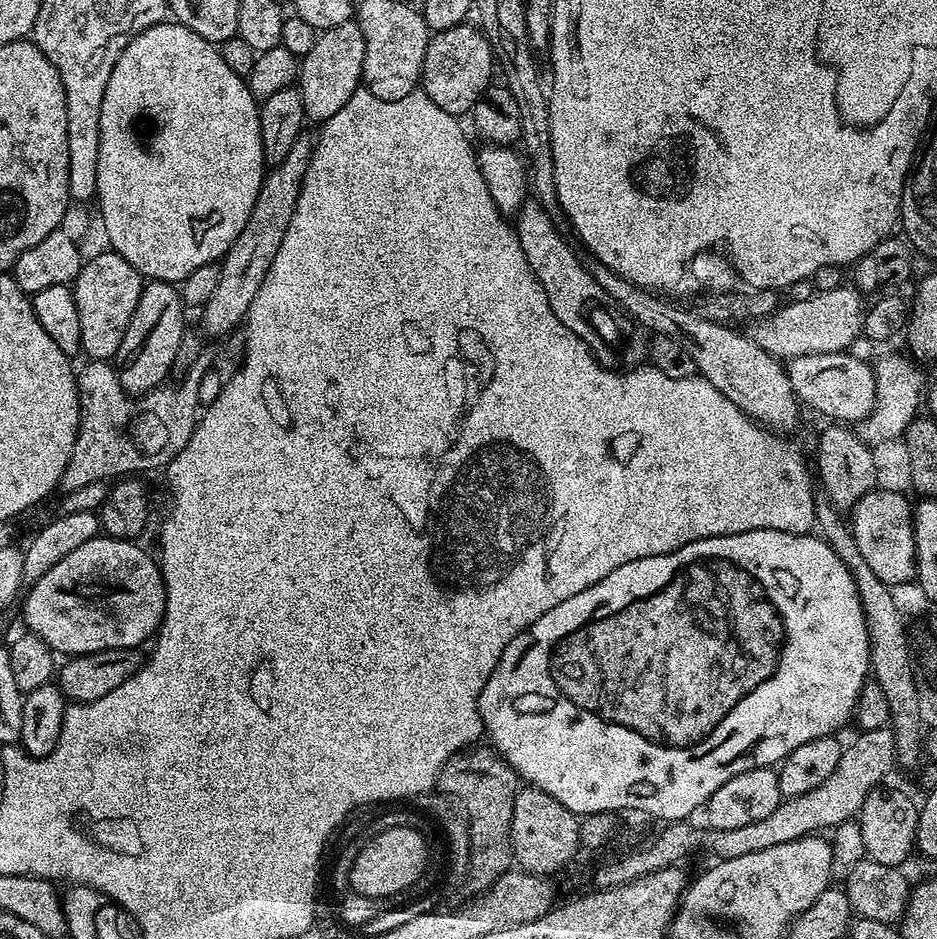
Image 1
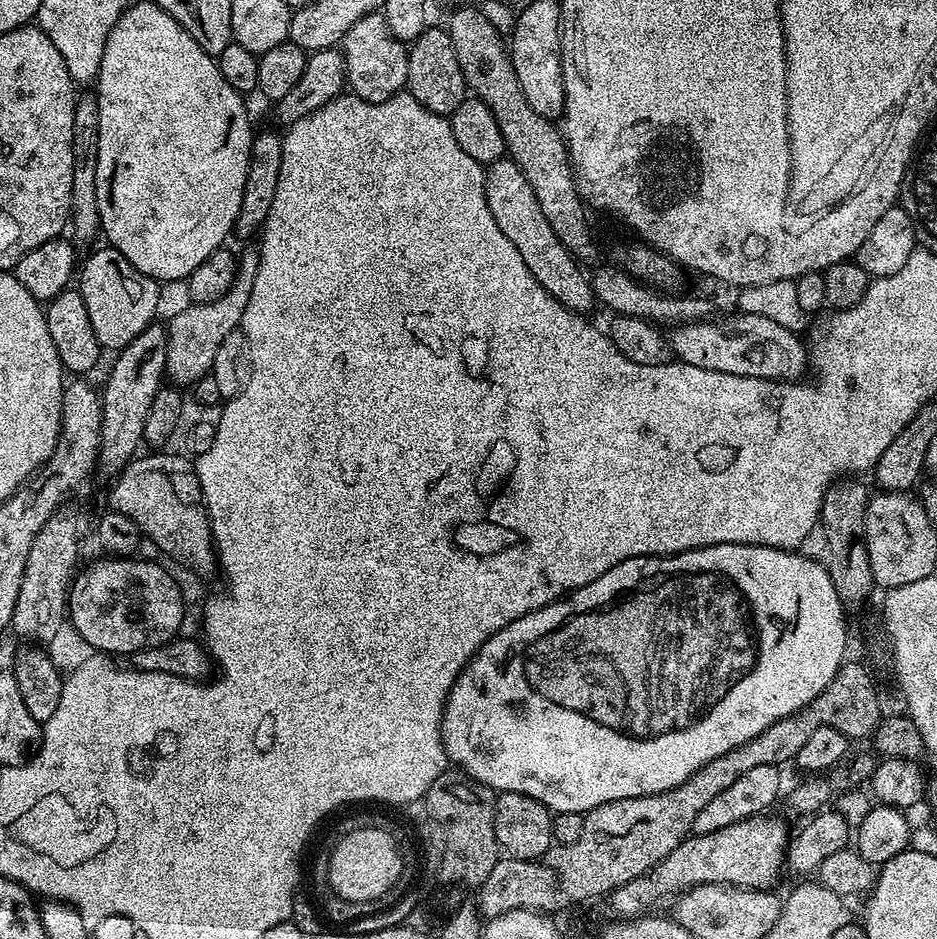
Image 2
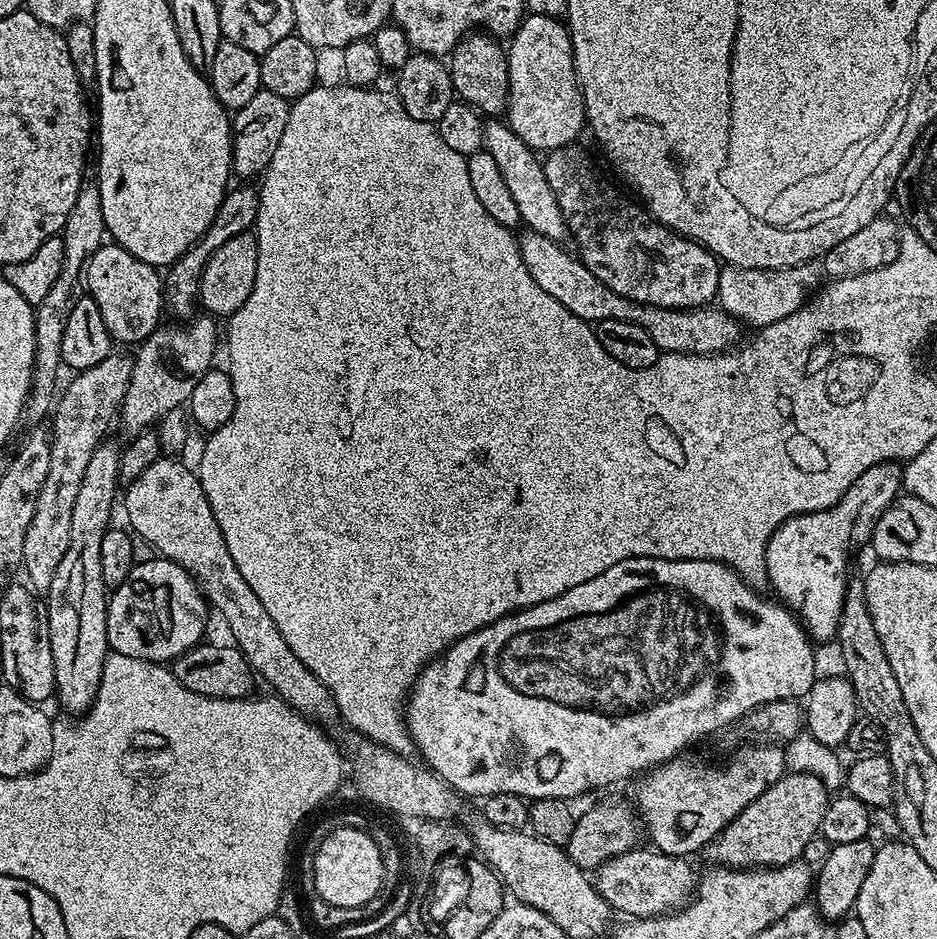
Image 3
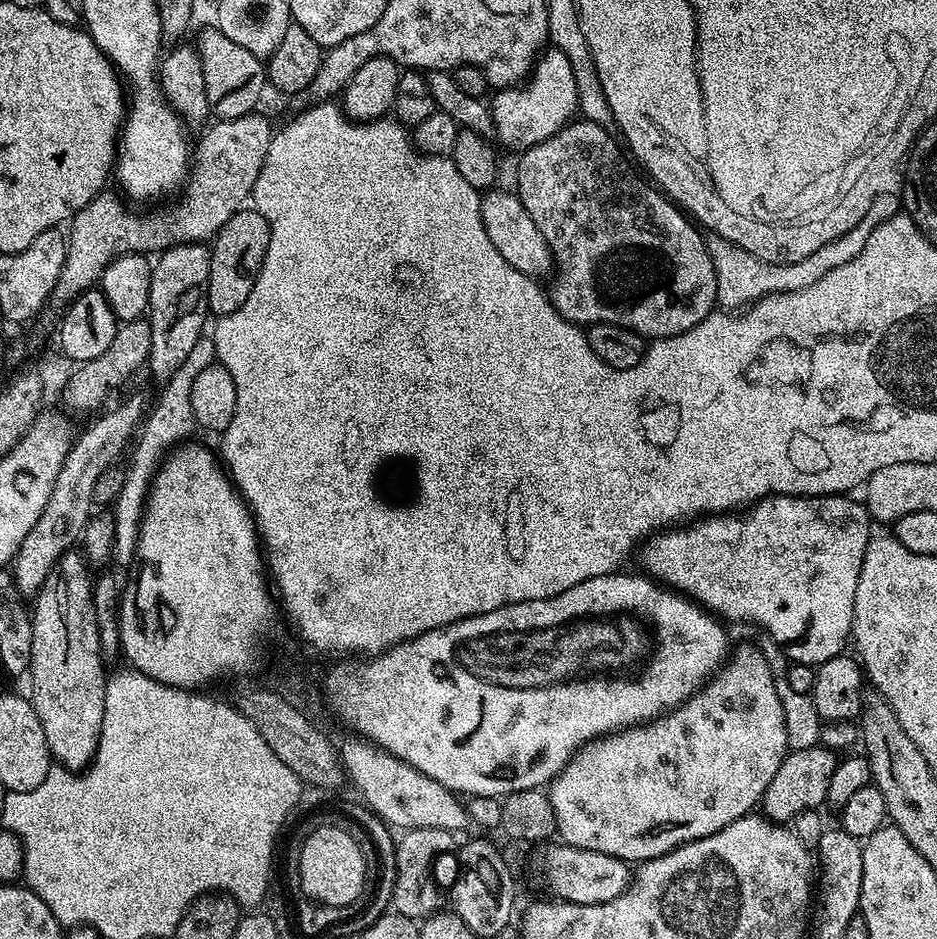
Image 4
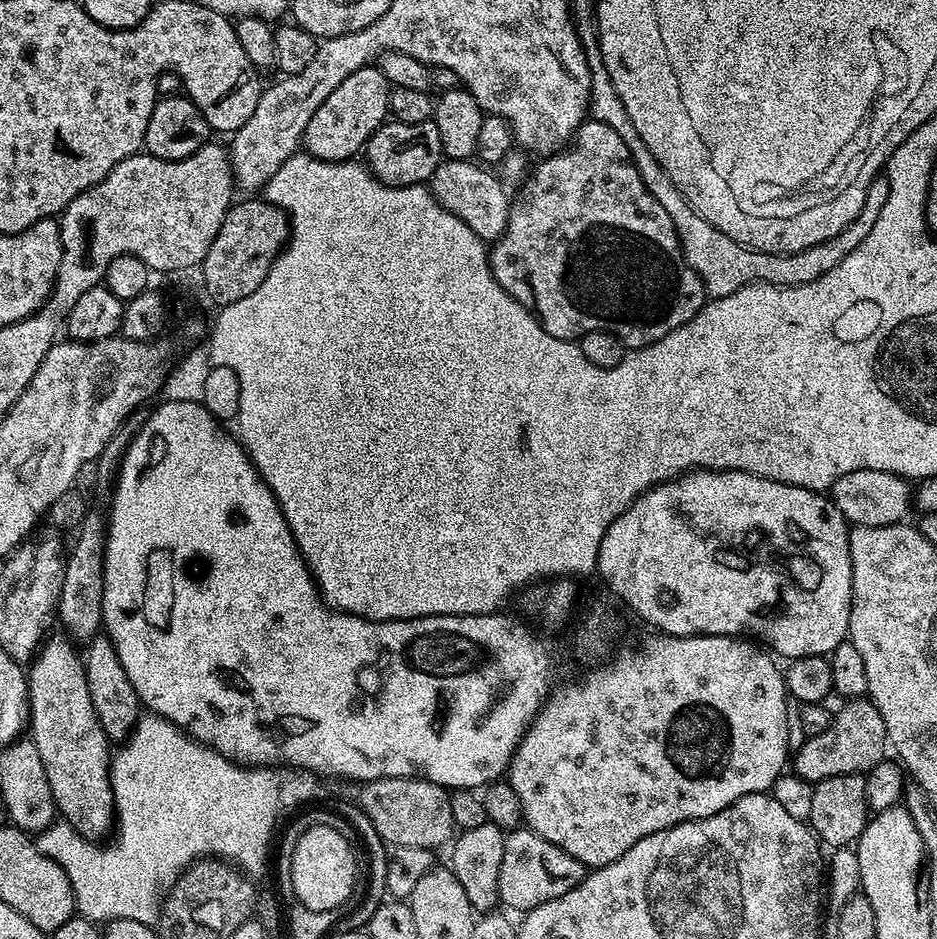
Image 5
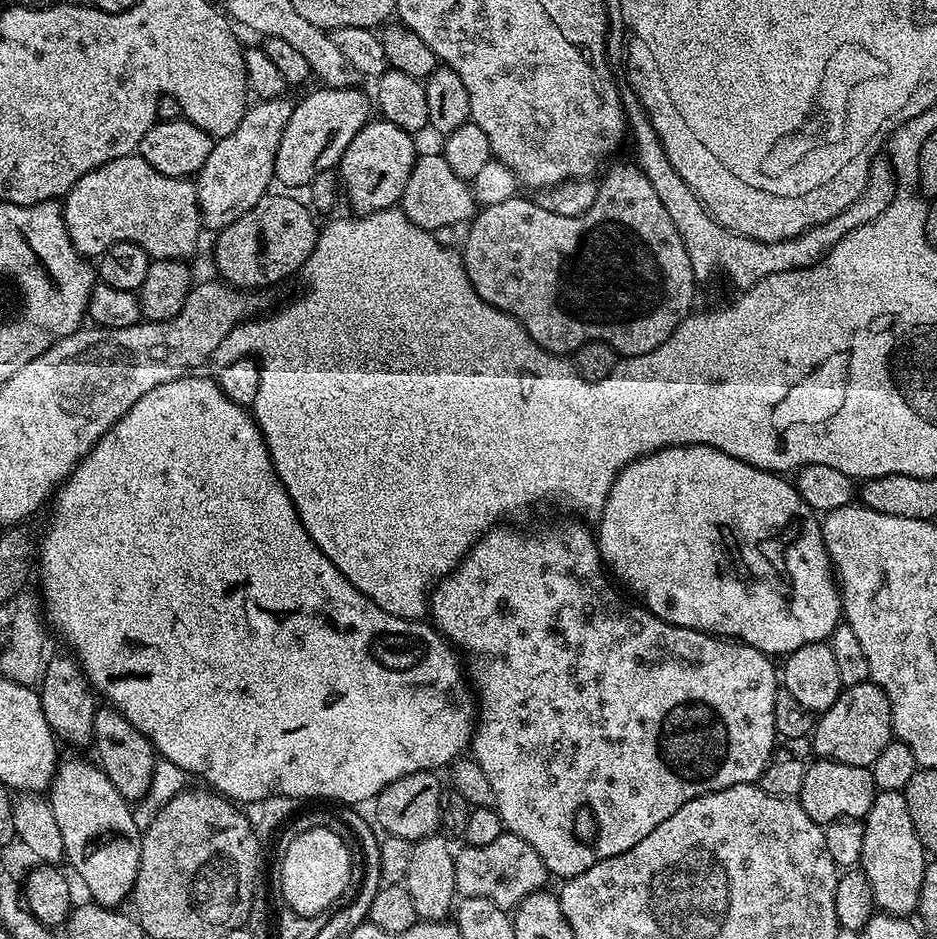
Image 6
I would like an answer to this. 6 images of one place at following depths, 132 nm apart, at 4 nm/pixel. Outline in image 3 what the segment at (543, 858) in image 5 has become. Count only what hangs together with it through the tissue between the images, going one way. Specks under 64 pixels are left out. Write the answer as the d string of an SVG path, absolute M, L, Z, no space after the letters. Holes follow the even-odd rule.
M637 846L606 861L595 873L594 883L613 913L625 912L625 917L641 919L667 915L683 907L693 895L696 873L688 863L685 857L670 856L650 846Z

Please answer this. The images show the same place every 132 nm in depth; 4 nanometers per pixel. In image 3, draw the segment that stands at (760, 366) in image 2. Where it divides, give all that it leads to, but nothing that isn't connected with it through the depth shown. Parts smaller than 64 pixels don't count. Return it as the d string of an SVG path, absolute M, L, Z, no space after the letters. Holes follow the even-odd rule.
M525 231L523 235L524 237L521 235L518 240L520 257L526 266L526 270L530 270L530 278L534 278L534 282L538 282L538 286L542 286L542 290L546 290L546 294L550 294L550 298L562 302L562 306L566 306L566 310L570 310L570 314L574 314L577 321L617 320L618 322L634 322L638 326L642 326L642 330L646 330L646 334L650 334L650 338L654 338L654 342L660 348L661 353L685 352L691 356L715 356L717 352L729 351L741 339L741 337L739 338L740 331L742 331L740 321L735 320L729 312L725 312L719 306L658 308L653 304L639 304L628 298L622 298L618 294L614 294L614 290L610 290L610 286L598 282L598 278L594 278L594 274L590 274L590 270L580 259L573 255L571 251L568 253L564 249L565 245L563 243L550 238L542 238L542 234L537 232Z

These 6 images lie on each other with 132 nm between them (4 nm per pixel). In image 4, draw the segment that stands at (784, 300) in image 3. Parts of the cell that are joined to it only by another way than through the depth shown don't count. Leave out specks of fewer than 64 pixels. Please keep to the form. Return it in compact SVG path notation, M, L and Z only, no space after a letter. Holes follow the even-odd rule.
M891 190L879 192L874 202L870 202L870 210L864 215L862 222L854 226L854 230L842 234L834 242L826 242L826 246L814 250L810 258L802 258L802 262L793 264L775 264L759 260L753 252L743 248L741 244L735 244L721 236L709 235L707 237L708 253L710 262L714 262L716 275L716 303L724 310L743 310L764 296L806 290L806 286L814 286L814 282L819 282L824 275L830 274L830 270L835 270L838 266L846 266L846 262L854 262L854 258L858 258L858 254L866 250L866 242L870 234L874 234L874 230L878 230L882 222L901 215L901 212L902 200L897 193L895 196Z

